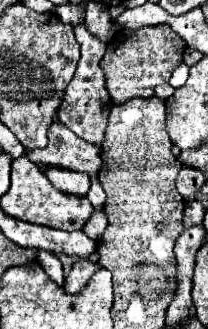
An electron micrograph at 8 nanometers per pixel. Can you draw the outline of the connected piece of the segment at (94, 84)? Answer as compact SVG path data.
M78 24L74 28L74 34L76 34L76 40L78 40L78 44L82 48L82 58L78 62L74 78L66 86L62 106L58 108L58 118L76 136L80 136L86 142L92 142L92 144L100 146L102 140L104 140L104 130L106 130L108 114L110 114L112 108L112 98L108 96L108 90L104 86L104 74L100 70L100 60L102 60L102 56L106 52L106 44L98 36L88 32L88 28L84 24Z

